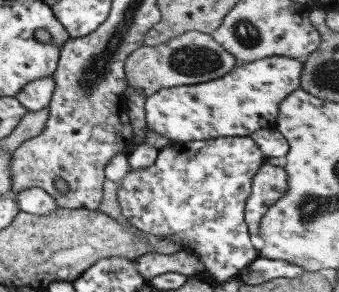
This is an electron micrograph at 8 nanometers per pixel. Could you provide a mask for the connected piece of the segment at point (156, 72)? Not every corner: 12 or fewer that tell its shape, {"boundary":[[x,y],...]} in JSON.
{"boundary":[[191,30],[126,59],[129,88],[214,81],[237,58]]}

